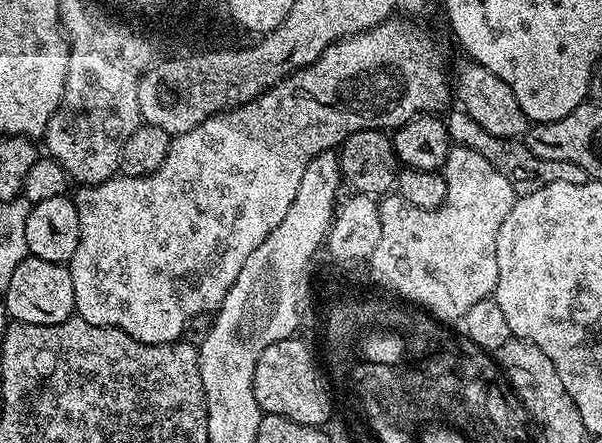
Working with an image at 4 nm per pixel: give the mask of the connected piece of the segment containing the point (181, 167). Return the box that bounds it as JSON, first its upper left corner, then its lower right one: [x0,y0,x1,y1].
[68,18,452,344]

